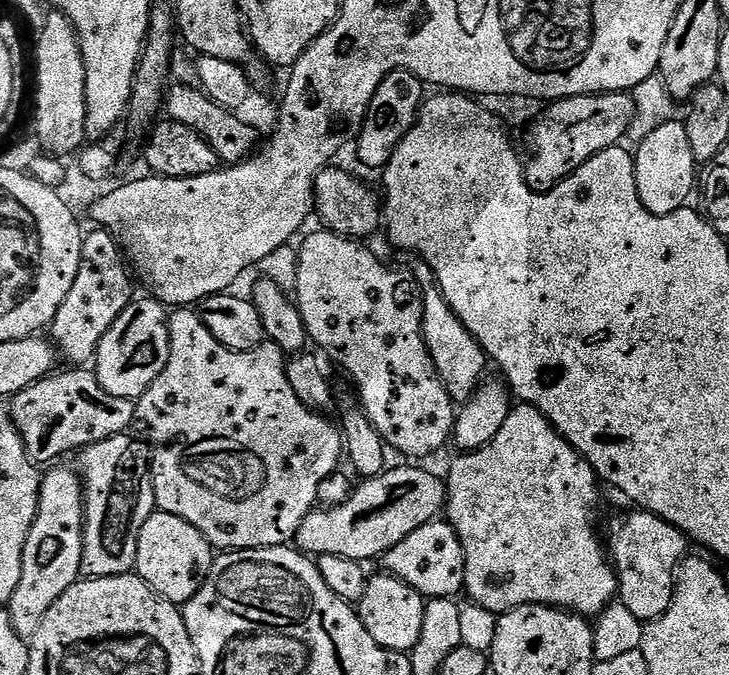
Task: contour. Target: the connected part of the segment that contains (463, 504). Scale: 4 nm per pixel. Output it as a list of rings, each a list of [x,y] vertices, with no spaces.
[[[517,403],[509,411],[502,430],[498,430],[492,443],[479,448],[476,452],[465,452],[457,457],[448,476],[446,475],[446,519],[462,542],[464,551],[463,591],[466,596],[468,592],[469,598],[467,599],[473,605],[495,614],[503,614],[523,604],[547,604],[549,608],[563,608],[566,612],[576,613],[577,616],[595,618],[617,599],[616,570],[612,567],[612,561],[606,551],[606,544],[601,533],[600,536],[596,533],[596,519],[600,516],[601,481],[590,466],[590,462],[582,458],[578,449],[568,439],[561,436],[541,412],[529,404]]]

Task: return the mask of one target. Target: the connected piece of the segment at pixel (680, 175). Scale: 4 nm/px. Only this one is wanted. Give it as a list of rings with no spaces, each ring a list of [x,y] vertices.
[[[674,118],[658,126],[650,138],[639,141],[634,148],[634,159],[638,198],[650,214],[674,214],[689,203],[691,196],[693,199],[698,188],[698,165],[694,150],[690,150],[690,138],[686,138],[686,130],[679,119]]]

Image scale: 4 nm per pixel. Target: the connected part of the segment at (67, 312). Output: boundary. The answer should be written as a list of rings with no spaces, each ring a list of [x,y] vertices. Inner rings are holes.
[[[92,230],[84,238],[82,258],[78,278],[74,278],[74,286],[70,286],[70,294],[66,294],[66,302],[58,306],[58,314],[50,325],[50,340],[64,356],[76,366],[84,366],[95,357],[98,342],[110,330],[110,326],[126,310],[126,306],[134,299],[132,284],[134,276],[126,263],[126,257],[120,250],[120,245],[109,232]]]

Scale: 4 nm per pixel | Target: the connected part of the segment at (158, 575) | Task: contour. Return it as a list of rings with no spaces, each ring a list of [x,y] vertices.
[[[156,510],[140,531],[135,571],[162,598],[183,606],[198,594],[212,568],[213,559],[212,545],[199,530],[190,526],[190,522]]]

